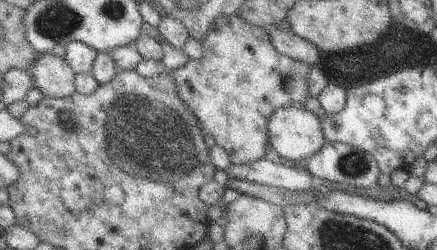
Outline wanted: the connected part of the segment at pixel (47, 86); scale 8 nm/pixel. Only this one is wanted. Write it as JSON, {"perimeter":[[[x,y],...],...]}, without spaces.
{"perimeter":[[[50,52],[39,55],[30,69],[34,87],[40,89],[44,98],[69,98],[77,91],[75,88],[75,73],[64,58],[54,56]]]}

